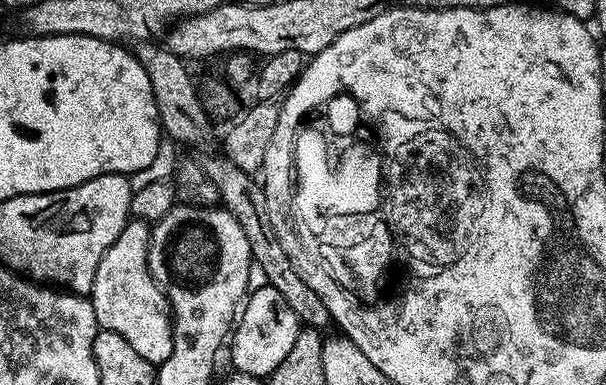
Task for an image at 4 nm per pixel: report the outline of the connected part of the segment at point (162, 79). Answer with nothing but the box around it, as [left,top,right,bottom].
[134,40,213,147]

